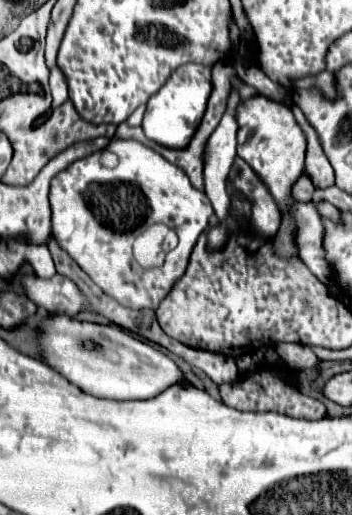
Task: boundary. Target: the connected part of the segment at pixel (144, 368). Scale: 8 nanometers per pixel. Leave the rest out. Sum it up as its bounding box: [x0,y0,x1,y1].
[39,315,187,399]

